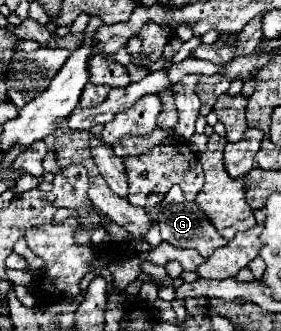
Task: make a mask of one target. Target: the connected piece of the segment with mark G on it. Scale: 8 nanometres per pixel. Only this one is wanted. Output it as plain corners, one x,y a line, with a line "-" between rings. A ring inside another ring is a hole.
173,185
169,189
169,193
165,195
165,199
159,203
157,209
157,225
161,227
161,235
165,241
169,241
175,247
183,247
183,249
195,249
199,251
199,255
203,257
211,257
211,253
223,245
227,245
227,241
217,233
215,225
199,211
195,201
187,201
185,195
181,193
179,185

